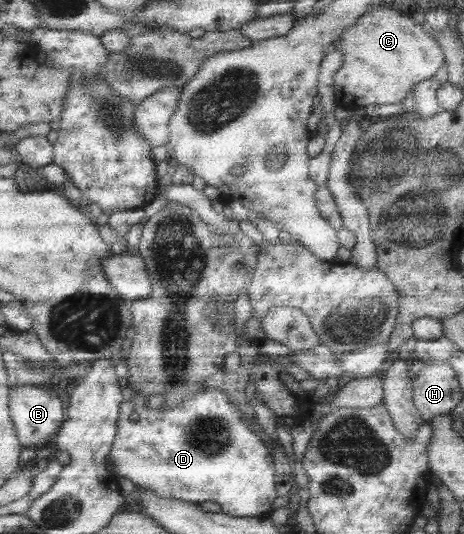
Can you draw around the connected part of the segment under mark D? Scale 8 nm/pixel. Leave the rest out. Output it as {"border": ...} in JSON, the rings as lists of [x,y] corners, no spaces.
{"border":[[[203,389],[171,409],[147,408],[147,401],[149,399],[145,396],[134,394],[130,401],[123,403],[120,430],[110,455],[118,469],[116,475],[127,477],[138,489],[155,491],[162,497],[198,505],[214,502],[219,511],[233,517],[269,517],[273,500],[278,497],[271,452],[249,424],[241,419],[240,411],[227,400],[225,392]]]}

